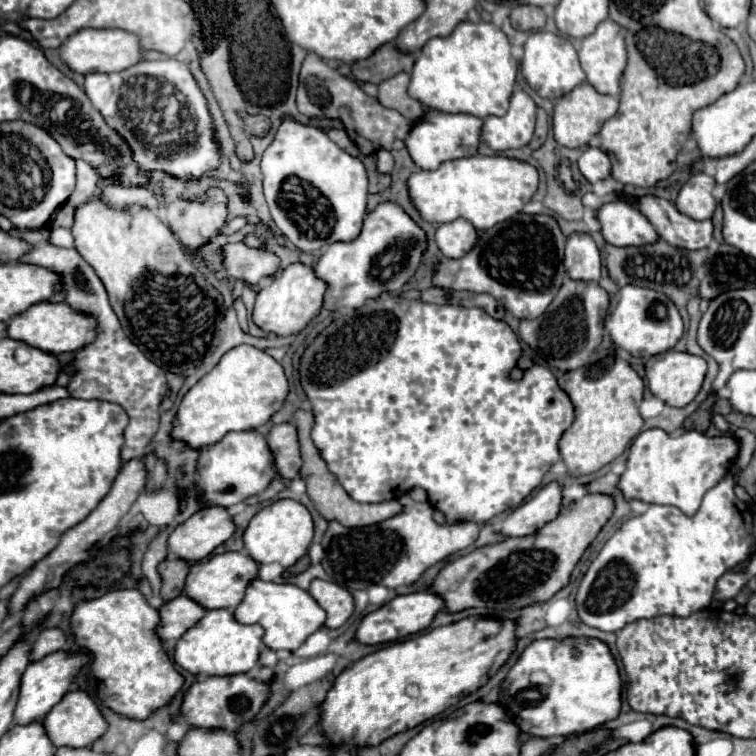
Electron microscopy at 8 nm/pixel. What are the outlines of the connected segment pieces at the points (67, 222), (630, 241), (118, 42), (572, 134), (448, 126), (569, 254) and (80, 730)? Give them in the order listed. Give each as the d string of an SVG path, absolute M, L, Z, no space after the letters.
M63 204L51 218L51 226L63 226L63 228L71 228L73 226L73 206L71 204Z
M607 202L597 210L601 234L613 246L643 246L659 236L651 222L625 202Z
M77 30L77 34L71 34L61 46L59 46L59 58L73 68L77 74L89 74L89 72L119 72L133 64L137 64L143 58L143 50L139 46L139 40L135 34L129 34L125 30Z
M581 84L559 98L553 108L553 138L567 148L583 148L601 130L603 122L617 112L619 100L615 96L599 94L591 84Z
M429 110L425 118L417 120L411 128L409 136L405 138L405 146L413 162L423 170L435 170L447 160L457 160L463 156L473 156L479 146L483 120L471 114L447 114L441 110Z
M573 232L565 244L565 270L573 280L593 280L601 276L601 256L589 234Z
M73 690L65 694L65 698L53 706L53 710L43 718L43 728L53 742L53 746L69 746L69 748L85 748L91 746L97 738L101 738L107 730L107 722L101 716L101 710L97 708L95 700L81 690Z

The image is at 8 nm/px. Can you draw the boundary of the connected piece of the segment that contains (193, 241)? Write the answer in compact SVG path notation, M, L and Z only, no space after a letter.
M211 186L203 200L173 200L165 212L165 222L191 252L217 236L225 218L227 196L217 186Z

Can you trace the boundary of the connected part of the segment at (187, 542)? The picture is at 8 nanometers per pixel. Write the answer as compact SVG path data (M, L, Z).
M201 508L171 532L167 540L167 550L179 560L199 562L207 558L219 544L229 540L233 532L235 524L231 522L225 508Z

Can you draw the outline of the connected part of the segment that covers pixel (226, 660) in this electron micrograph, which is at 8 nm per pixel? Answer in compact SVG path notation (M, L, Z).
M207 610L205 616L189 628L177 642L173 660L195 676L233 676L249 672L259 658L263 628L259 624L239 624L229 610Z

